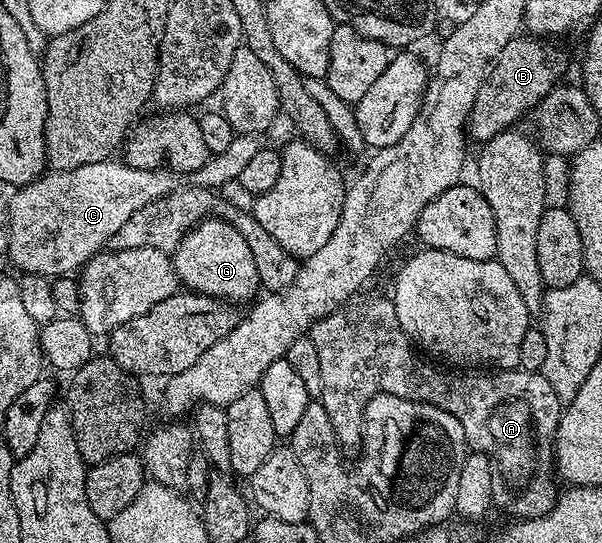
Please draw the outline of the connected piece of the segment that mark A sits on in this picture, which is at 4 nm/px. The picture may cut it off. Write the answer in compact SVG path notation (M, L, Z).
M388 297L374 300L365 309L364 316L356 323L356 331L332 331L328 335L328 325L324 321L313 323L310 338L314 341L314 349L318 349L320 367L324 374L323 405L330 417L330 425L334 425L336 442L341 448L359 448L364 437L364 410L375 395L393 395L406 397L410 401L422 401L438 409L446 409L450 417L458 417L458 425L462 425L469 448L491 459L499 482L500 479L504 482L504 487L497 486L492 492L492 501L497 508L501 507L506 514L513 515L511 518L516 521L537 519L552 512L552 506L558 498L557 480L554 478L554 448L562 404L543 373L496 369L491 373L455 375L452 371L439 371L438 368L431 367L436 365L421 358L402 325L398 325L398 313L394 313L394 305Z

